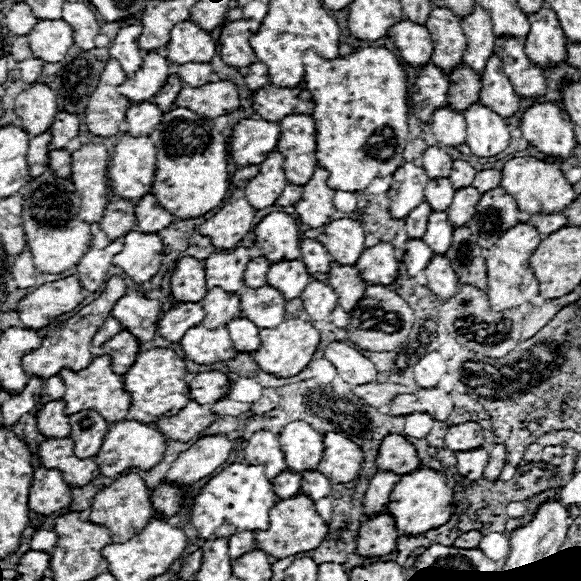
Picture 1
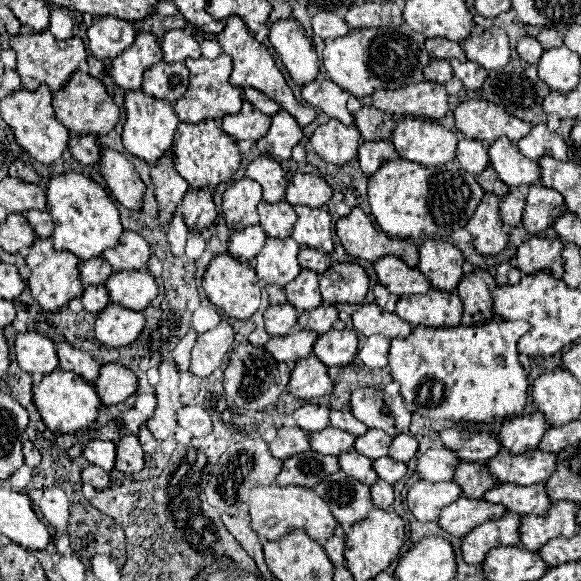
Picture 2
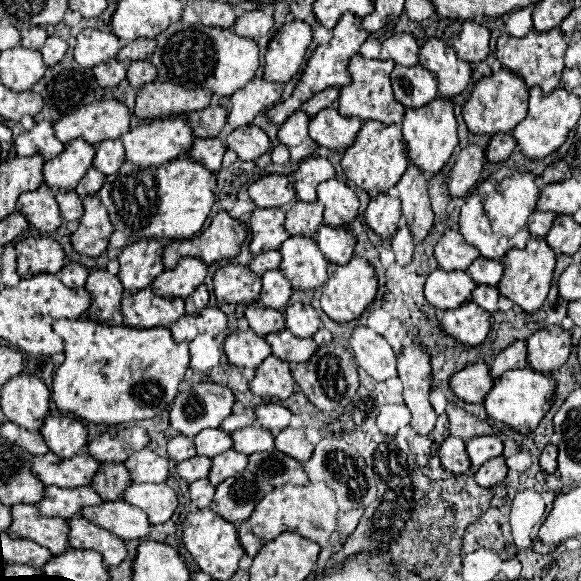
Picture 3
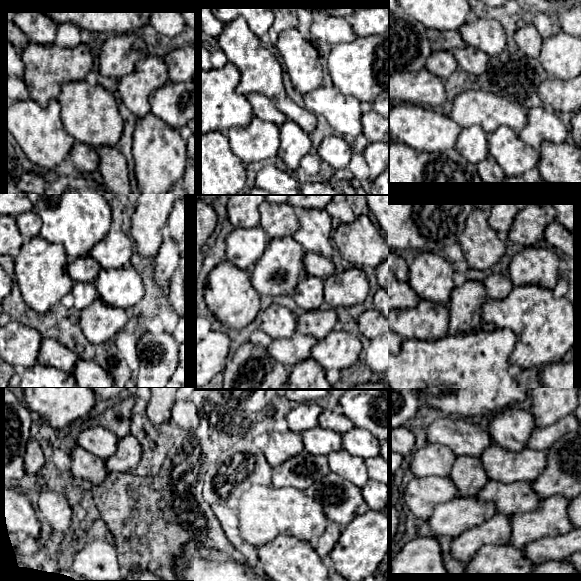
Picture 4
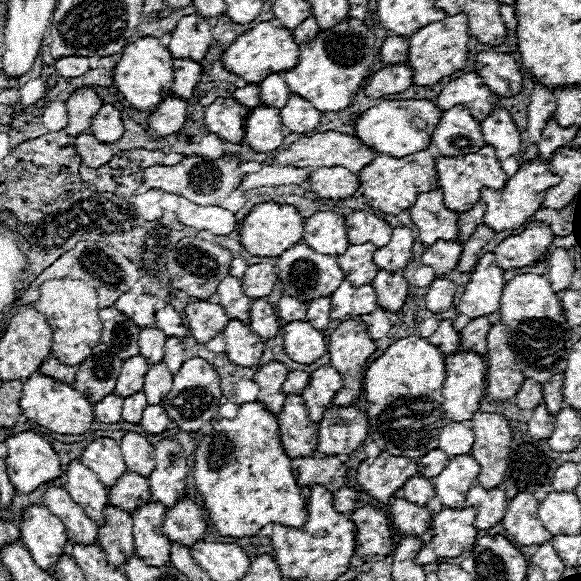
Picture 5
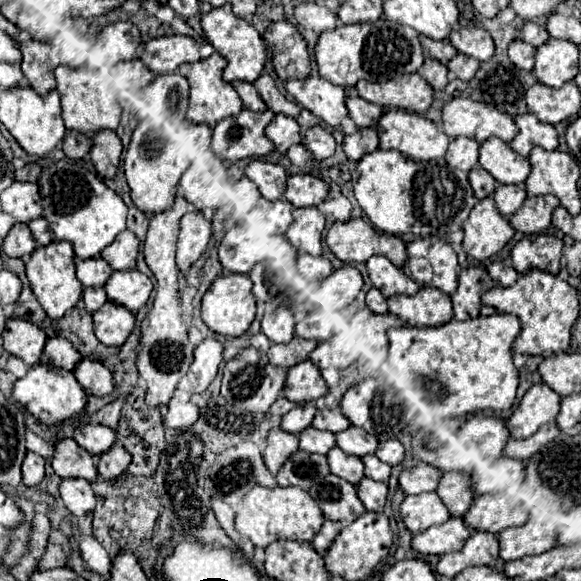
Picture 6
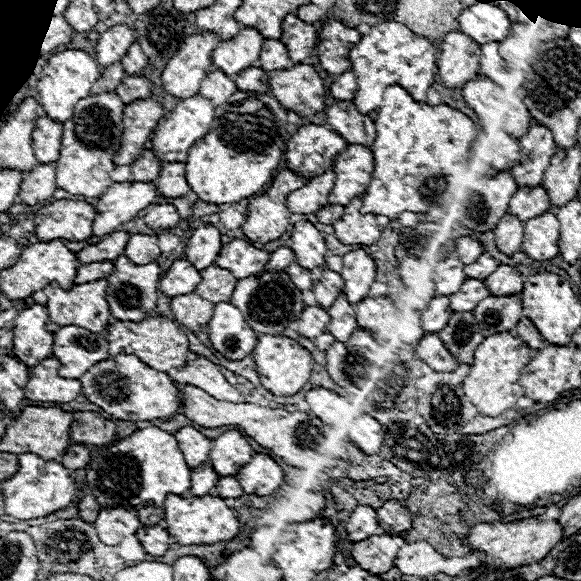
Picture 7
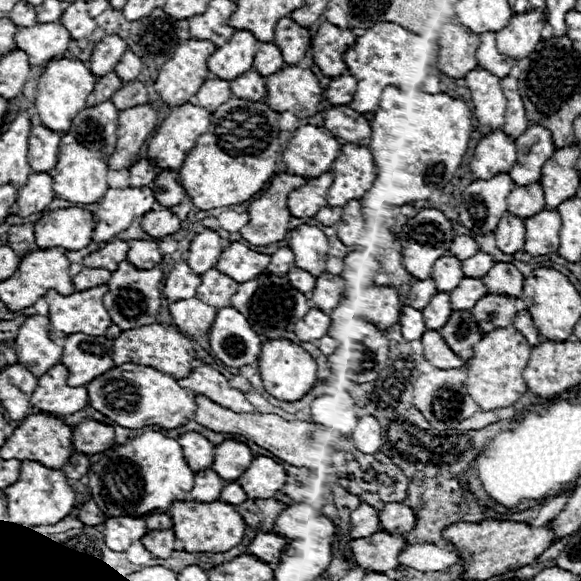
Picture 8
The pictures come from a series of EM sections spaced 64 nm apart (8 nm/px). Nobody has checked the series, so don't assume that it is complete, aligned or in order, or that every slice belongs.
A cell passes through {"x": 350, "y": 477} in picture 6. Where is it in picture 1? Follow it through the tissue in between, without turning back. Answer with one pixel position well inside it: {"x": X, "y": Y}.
{"x": 463, "y": 205}

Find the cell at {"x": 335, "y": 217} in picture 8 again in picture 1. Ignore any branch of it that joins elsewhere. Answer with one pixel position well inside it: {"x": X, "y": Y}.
{"x": 291, "y": 195}

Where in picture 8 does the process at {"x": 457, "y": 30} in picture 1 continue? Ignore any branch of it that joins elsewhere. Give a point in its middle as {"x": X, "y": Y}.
{"x": 535, "y": 146}

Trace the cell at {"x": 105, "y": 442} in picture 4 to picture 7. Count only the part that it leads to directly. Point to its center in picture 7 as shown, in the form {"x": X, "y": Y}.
{"x": 363, "y": 522}

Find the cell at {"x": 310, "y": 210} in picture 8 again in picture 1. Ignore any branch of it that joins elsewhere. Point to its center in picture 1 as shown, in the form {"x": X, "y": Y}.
{"x": 263, "y": 191}

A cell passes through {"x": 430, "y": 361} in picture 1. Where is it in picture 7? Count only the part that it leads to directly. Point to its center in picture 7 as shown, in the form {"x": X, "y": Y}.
{"x": 367, "y": 434}

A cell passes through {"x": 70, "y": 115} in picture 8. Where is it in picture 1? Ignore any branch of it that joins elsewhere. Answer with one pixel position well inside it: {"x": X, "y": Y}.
{"x": 2, "y": 158}

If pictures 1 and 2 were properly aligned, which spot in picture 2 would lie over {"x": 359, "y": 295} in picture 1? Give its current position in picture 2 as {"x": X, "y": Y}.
{"x": 281, "y": 359}

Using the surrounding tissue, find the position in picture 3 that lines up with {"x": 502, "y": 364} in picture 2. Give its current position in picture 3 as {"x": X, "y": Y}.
{"x": 78, "y": 364}

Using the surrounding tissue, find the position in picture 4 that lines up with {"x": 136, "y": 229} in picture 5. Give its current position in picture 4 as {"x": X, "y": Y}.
{"x": 201, "y": 434}

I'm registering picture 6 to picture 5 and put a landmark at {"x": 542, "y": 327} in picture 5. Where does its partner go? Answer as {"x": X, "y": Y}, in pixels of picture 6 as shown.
{"x": 370, "y": 46}

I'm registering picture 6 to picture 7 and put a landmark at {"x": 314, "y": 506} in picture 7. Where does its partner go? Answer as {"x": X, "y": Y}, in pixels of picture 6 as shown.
{"x": 93, "y": 385}

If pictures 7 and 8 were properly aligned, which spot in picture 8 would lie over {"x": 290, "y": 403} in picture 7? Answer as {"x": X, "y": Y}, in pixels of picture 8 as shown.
{"x": 293, "y": 405}

